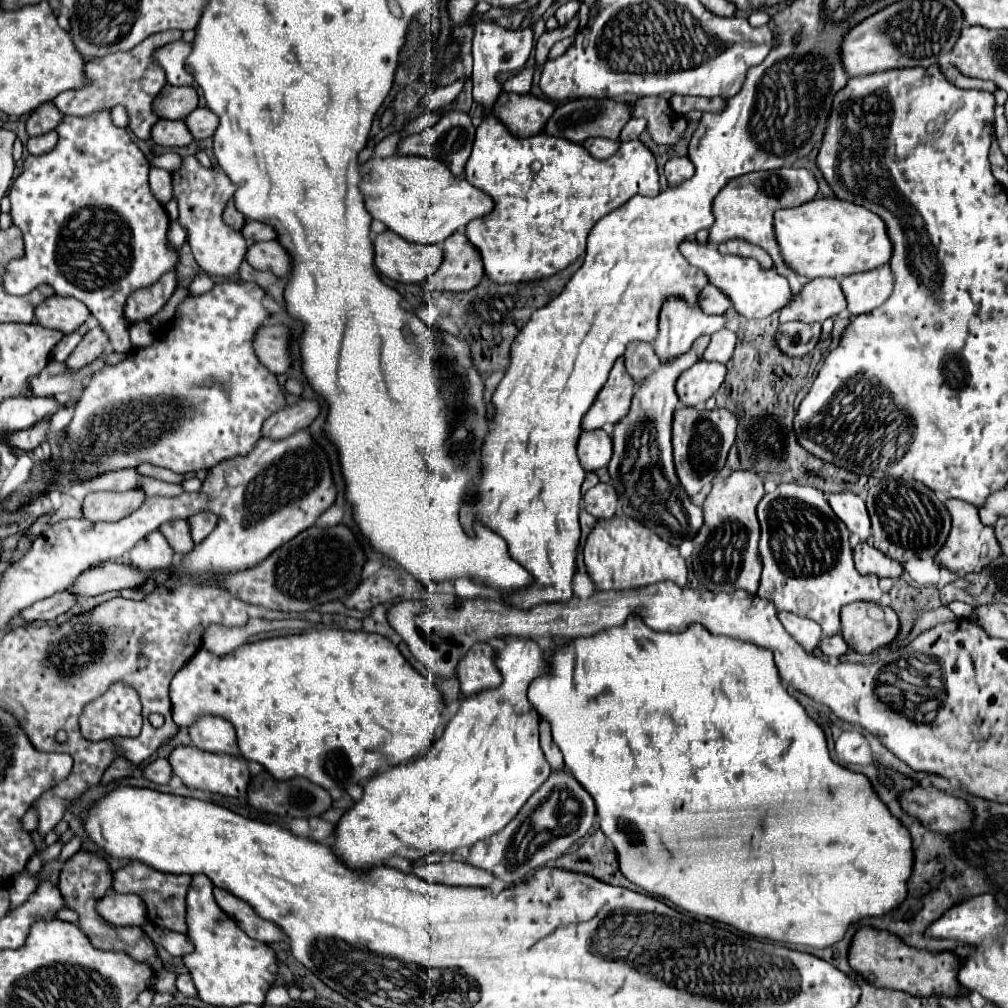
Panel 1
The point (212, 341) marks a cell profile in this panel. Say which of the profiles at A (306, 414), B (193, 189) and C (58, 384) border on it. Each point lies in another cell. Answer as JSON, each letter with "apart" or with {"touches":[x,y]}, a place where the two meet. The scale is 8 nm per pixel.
{"A":{"touches":[268,417]},"B":{"touches":[226,278]},"C":{"touches":[87,380]}}

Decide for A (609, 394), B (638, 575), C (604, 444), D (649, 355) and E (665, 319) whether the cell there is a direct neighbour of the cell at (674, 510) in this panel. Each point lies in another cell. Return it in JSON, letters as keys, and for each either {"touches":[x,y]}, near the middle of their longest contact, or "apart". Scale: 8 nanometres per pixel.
{"A":{"touches":[629,404]},"B":{"touches":[649,528]},"C":{"touches":[612,451]},"D":{"touches":[649,374]},"E":{"touches":[688,349]}}

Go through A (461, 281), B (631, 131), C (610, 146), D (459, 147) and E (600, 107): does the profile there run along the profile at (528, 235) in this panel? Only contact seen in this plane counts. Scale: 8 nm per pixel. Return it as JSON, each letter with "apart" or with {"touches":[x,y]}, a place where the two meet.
{"A":{"touches":[476,248]},"B":{"touches":[628,140]},"C":{"touches":[599,158]},"D":{"touches":[470,151]},"E":{"touches":[562,138]}}

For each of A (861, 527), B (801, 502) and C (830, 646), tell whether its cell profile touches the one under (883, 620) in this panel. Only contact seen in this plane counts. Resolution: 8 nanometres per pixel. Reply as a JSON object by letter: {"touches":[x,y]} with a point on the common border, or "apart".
{"A":"apart","B":{"touches":[852,602]},"C":{"touches":[844,639]}}

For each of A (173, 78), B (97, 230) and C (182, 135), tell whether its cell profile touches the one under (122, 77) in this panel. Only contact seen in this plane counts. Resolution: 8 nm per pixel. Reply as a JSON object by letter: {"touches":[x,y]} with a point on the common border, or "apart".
{"A":{"touches":[158,64]},"B":{"touches":[86,115]},"C":{"touches":[152,127]}}

